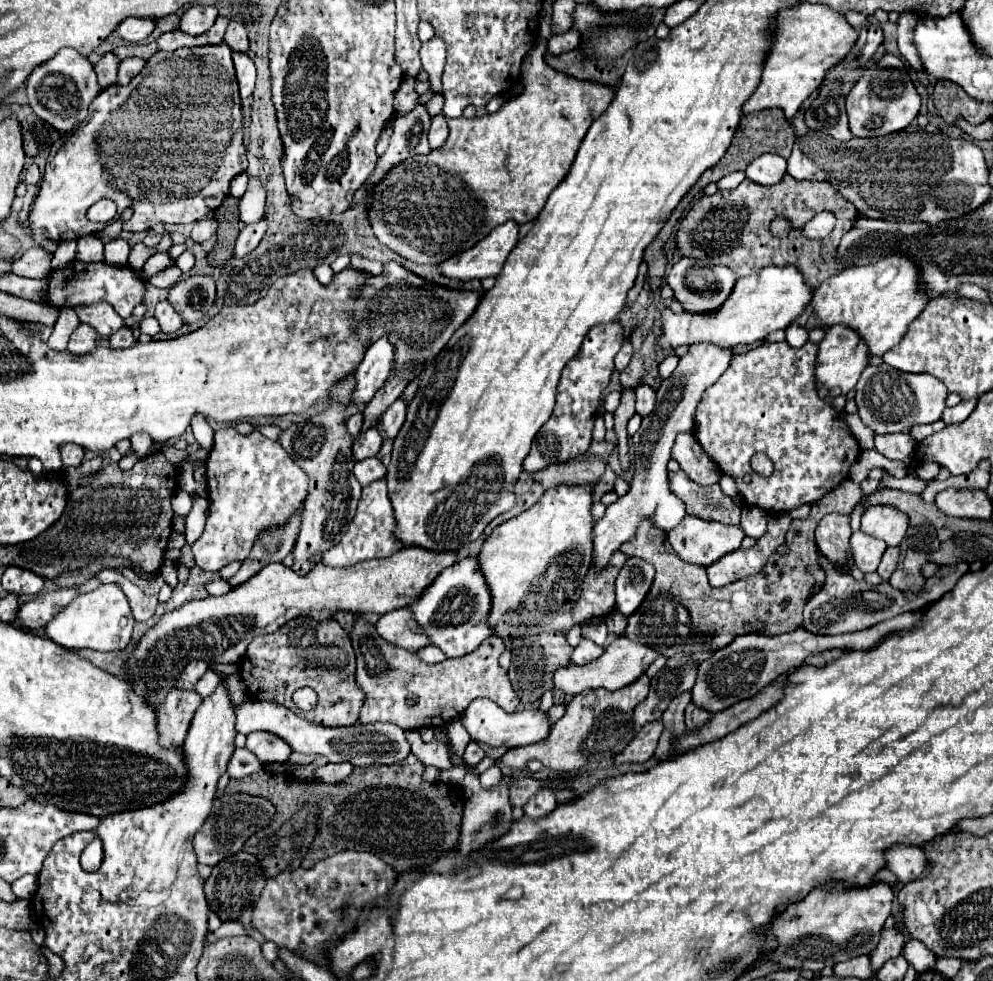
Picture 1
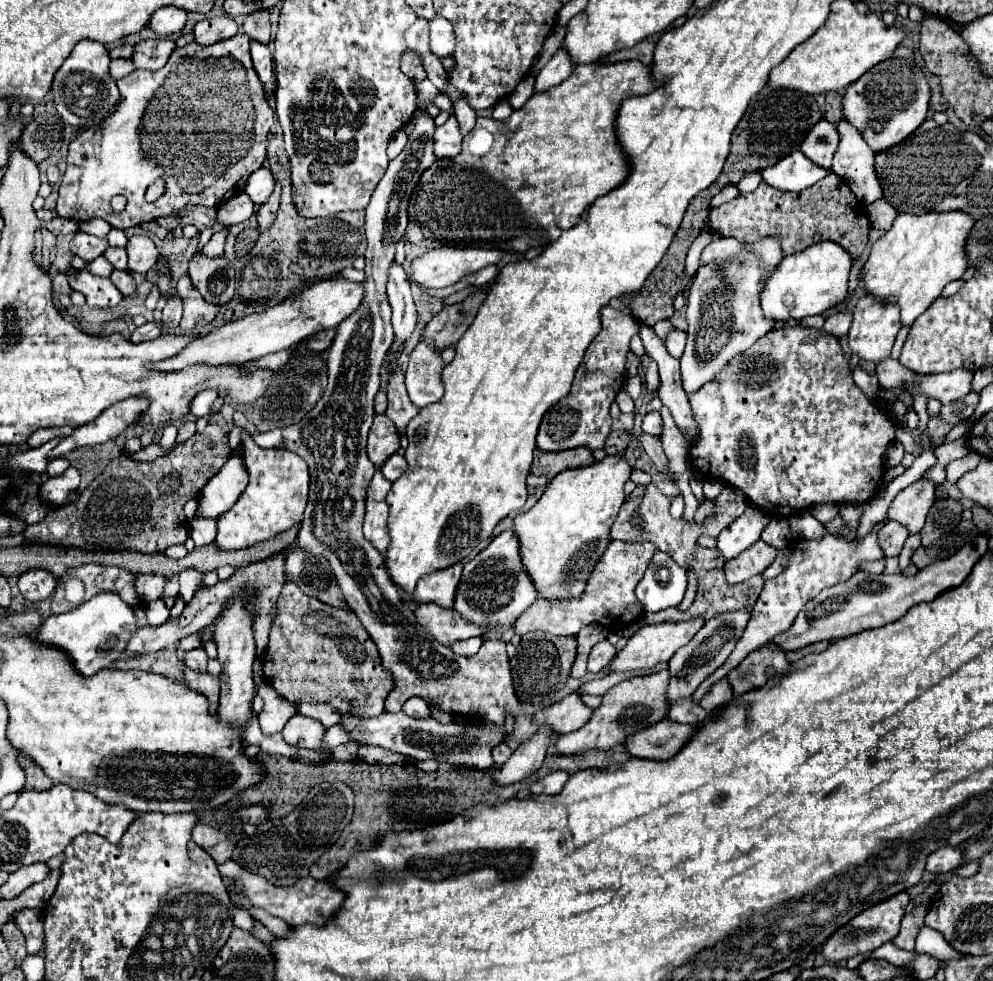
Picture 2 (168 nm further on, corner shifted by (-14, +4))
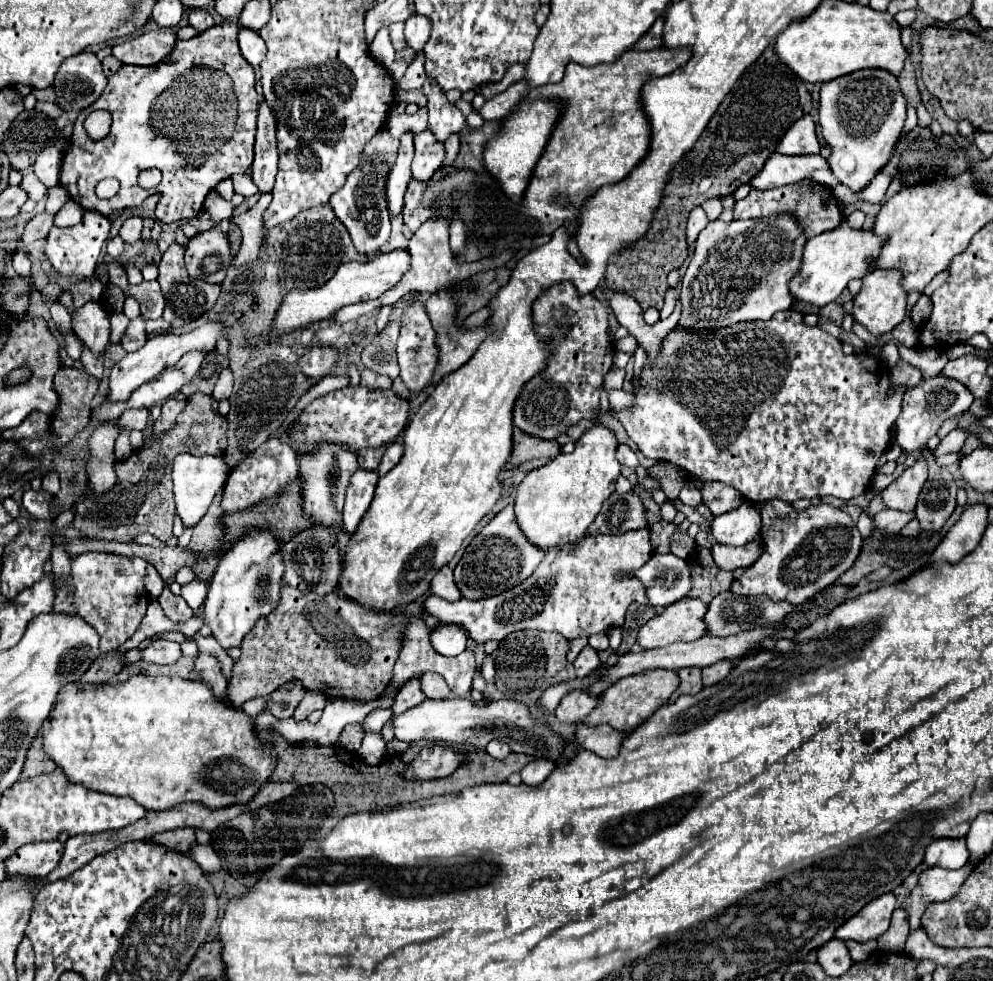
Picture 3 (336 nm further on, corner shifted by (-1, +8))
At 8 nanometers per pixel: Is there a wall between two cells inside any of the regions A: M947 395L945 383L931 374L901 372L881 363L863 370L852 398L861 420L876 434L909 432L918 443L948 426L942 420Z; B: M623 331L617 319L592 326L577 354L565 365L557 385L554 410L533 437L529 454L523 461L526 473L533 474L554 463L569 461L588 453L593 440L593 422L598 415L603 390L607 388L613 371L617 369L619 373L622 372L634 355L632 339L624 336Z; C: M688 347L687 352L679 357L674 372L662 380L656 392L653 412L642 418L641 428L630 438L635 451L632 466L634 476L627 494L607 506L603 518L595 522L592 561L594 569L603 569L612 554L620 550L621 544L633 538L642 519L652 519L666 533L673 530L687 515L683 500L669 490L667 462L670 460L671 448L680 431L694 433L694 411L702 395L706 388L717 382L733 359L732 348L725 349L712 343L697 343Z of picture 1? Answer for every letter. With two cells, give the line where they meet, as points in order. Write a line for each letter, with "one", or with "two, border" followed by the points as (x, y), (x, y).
A: two, border (941, 419), (914, 425), (908, 431)
B: two, border (625, 336), (613, 358), (615, 368)
C: one

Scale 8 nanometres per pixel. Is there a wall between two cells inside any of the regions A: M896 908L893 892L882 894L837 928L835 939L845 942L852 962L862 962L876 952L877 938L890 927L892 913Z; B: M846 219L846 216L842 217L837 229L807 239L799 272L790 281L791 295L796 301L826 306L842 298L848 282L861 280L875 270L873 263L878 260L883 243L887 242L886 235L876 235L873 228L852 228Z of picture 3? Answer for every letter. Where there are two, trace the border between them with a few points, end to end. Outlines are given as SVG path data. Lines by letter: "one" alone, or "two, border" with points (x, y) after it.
A: two, border (876, 939), (867, 939), (863, 942), (853, 939), (844, 941)
B: one

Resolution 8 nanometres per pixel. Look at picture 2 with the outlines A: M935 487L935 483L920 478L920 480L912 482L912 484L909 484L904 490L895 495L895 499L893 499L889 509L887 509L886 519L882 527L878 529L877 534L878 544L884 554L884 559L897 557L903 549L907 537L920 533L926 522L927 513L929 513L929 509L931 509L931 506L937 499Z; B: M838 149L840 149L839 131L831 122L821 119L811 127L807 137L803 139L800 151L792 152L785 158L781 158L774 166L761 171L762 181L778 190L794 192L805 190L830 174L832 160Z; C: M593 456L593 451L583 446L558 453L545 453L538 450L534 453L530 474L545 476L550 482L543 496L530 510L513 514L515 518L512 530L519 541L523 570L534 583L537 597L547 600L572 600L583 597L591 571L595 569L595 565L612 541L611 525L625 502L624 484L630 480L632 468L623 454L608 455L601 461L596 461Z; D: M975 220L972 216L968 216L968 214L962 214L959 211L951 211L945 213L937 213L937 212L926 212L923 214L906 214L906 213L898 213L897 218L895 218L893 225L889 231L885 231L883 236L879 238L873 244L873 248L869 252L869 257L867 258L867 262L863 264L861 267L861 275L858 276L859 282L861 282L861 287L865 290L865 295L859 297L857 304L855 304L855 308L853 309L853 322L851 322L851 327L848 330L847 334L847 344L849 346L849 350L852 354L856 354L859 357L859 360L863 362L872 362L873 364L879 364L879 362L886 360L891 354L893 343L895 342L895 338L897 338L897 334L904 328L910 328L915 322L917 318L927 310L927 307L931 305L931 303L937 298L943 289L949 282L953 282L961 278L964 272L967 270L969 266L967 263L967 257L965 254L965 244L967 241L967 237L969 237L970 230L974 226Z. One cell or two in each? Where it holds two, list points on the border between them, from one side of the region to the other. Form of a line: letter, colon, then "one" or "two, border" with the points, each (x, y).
A: two, border (885, 520), (893, 519), (898, 521), (910, 534)
B: two, border (799, 151), (820, 167), (830, 170)
C: two, border (596, 461), (580, 467), (564, 469), (550, 481)
D: two, border (865, 294), (896, 305), (899, 310), (899, 321), (903, 327)

